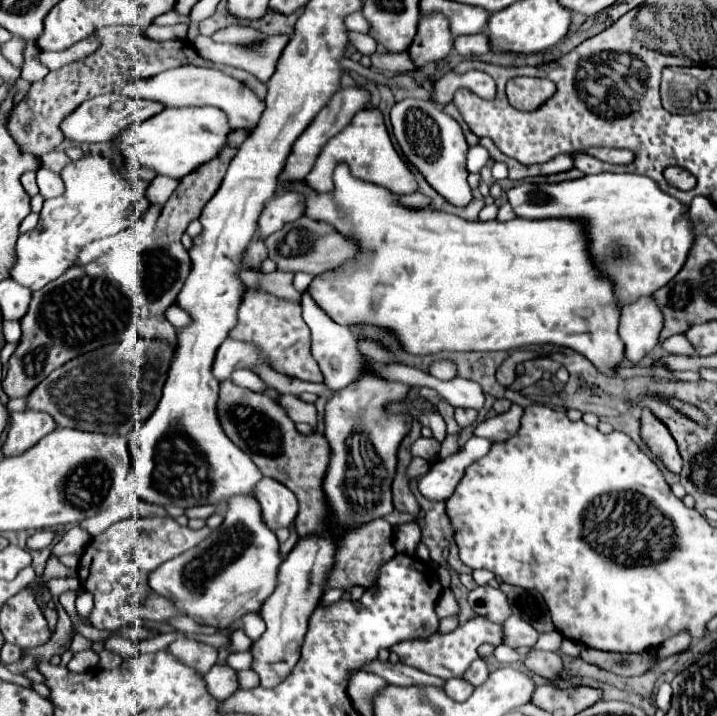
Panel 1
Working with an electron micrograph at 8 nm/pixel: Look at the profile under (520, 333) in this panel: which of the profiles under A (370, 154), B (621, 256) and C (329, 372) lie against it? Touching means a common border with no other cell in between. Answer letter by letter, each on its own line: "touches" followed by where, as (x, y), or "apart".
A: touches (353, 176)
B: touches (587, 248)
C: touches (324, 310)

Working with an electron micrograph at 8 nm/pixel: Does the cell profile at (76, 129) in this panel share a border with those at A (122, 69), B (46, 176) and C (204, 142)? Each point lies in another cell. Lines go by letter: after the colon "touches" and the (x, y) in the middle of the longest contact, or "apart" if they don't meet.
A: touches (79, 105)
B: apart
C: touches (143, 121)

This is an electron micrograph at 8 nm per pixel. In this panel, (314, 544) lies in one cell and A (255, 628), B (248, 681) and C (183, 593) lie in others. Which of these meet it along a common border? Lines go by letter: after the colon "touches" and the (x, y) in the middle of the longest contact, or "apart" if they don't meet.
A: touches (263, 624)
B: touches (257, 674)
C: touches (274, 588)

